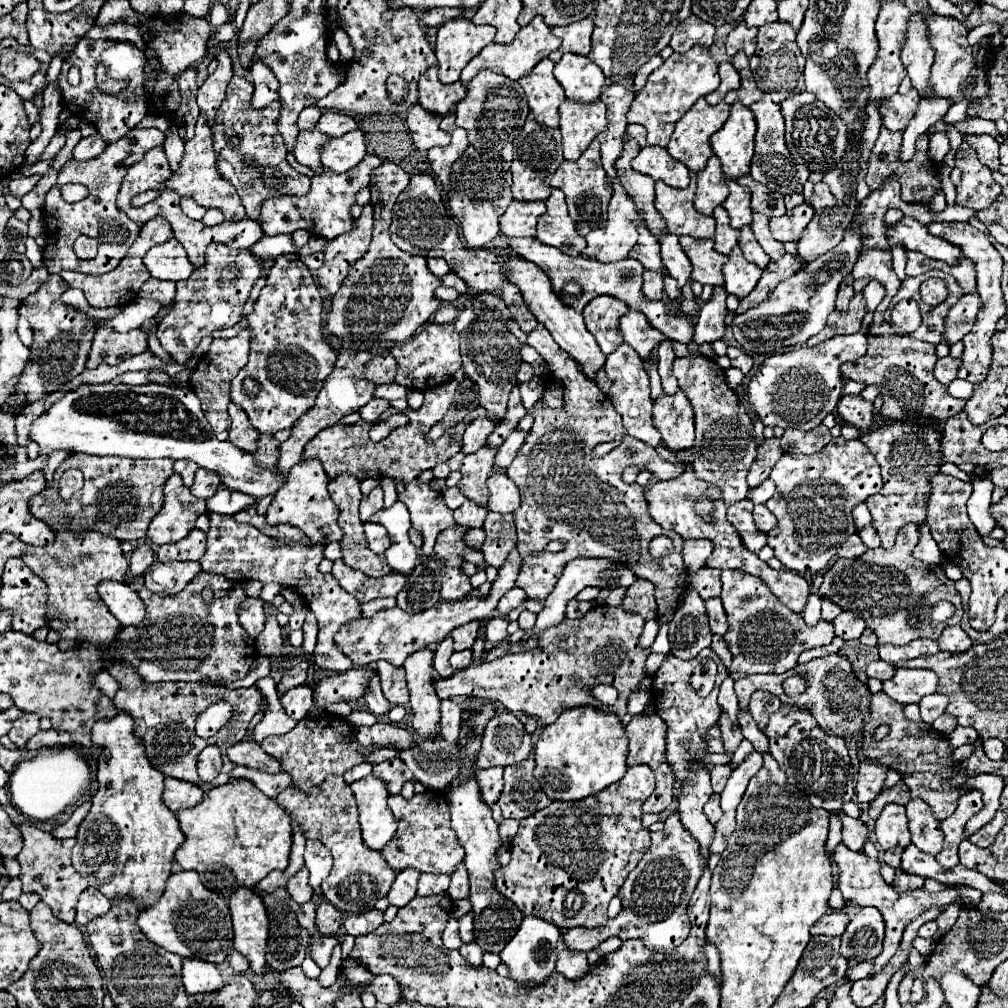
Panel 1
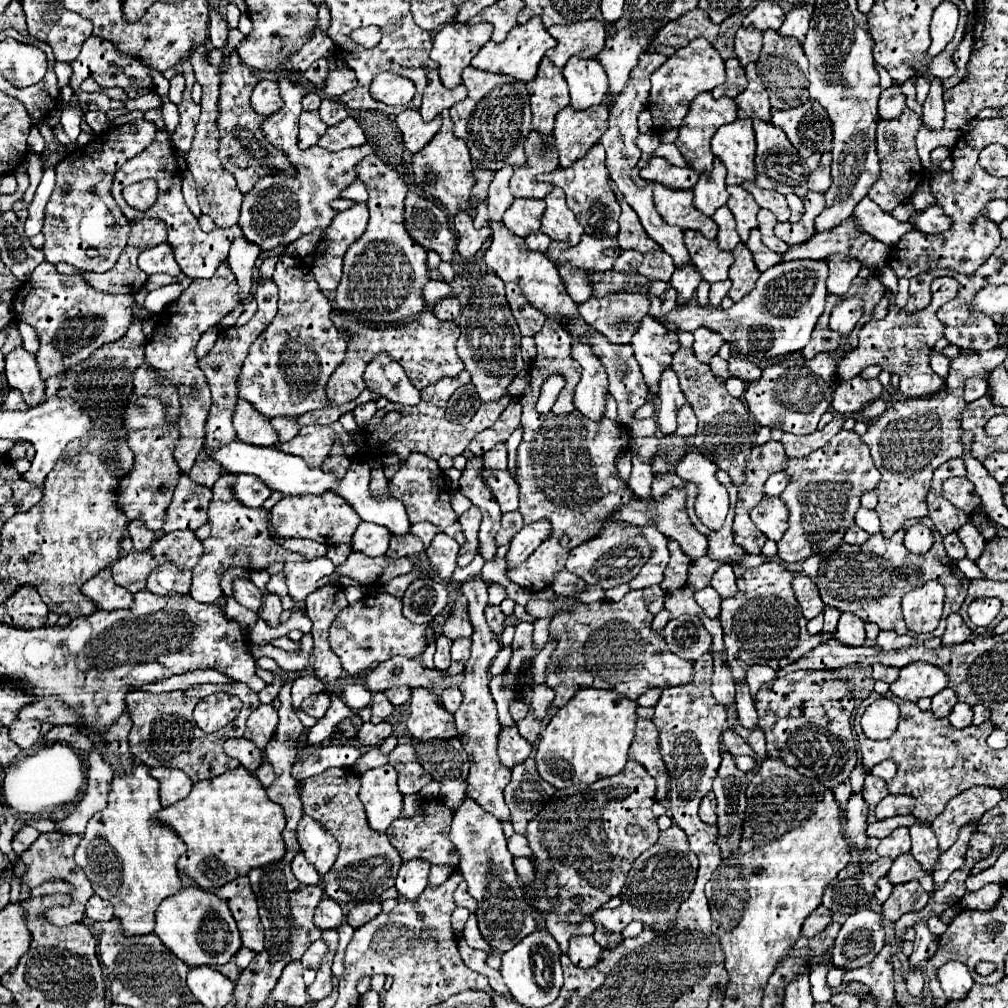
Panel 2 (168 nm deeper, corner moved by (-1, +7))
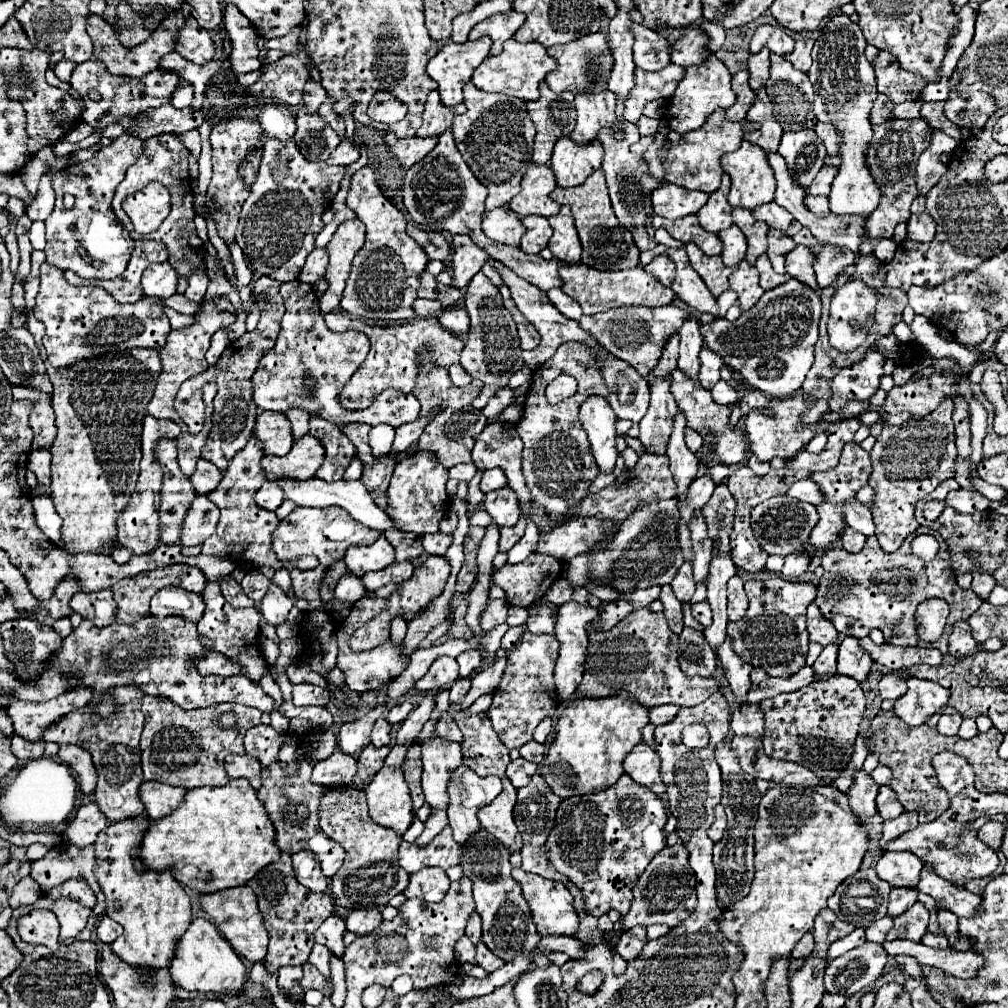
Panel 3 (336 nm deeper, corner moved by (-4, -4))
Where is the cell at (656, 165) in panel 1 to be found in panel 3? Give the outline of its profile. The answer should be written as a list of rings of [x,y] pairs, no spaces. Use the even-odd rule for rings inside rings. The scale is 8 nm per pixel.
[[[664,181],[662,187],[658,187],[658,191],[654,191],[652,205],[654,205],[656,215],[668,217],[668,219],[678,219],[678,217],[696,213],[708,201],[708,197],[710,197],[708,193],[682,189],[678,185]]]

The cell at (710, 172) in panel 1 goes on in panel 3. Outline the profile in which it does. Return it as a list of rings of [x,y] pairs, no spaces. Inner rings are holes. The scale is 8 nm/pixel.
[[[724,173],[720,189],[714,191],[710,195],[708,203],[696,213],[700,225],[710,233],[718,233],[718,231],[732,225],[732,207],[730,207],[728,199],[726,199],[728,191],[730,191],[730,177]]]

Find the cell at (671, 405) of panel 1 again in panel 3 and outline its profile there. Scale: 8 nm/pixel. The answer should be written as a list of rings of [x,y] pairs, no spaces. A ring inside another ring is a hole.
[[[686,427],[686,445],[688,445],[688,449],[692,453],[696,453],[700,449],[700,445],[702,445],[702,435],[698,431]]]

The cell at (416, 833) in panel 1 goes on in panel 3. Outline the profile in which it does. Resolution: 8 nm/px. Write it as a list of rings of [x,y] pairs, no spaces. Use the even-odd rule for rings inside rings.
[[[444,827],[442,833],[438,833],[424,847],[402,841],[398,863],[408,873],[416,873],[424,867],[448,869],[448,867],[460,863],[460,853],[462,853],[462,847],[458,843],[454,843],[454,839],[450,835],[450,827]]]

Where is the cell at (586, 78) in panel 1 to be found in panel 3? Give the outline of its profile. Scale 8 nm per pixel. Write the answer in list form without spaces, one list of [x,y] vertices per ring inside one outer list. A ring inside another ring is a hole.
[[[608,89],[604,91],[580,91],[576,93],[576,127],[570,137],[576,143],[590,143],[596,139],[602,127],[612,127],[616,123],[616,95]]]

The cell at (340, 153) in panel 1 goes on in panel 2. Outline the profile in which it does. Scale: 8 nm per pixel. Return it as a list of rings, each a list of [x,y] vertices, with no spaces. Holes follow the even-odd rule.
[[[347,116],[347,120],[339,122],[337,126],[331,126],[319,140],[319,146],[325,150],[343,150],[351,146],[365,144],[365,132],[357,124],[355,118]]]

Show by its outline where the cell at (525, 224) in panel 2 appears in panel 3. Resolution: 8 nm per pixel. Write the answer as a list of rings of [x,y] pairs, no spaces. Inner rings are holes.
[[[530,215],[522,217],[522,225],[526,227],[526,233],[522,235],[520,249],[524,253],[540,253],[540,249],[544,249],[552,237],[552,227],[548,225],[548,219],[540,215]]]

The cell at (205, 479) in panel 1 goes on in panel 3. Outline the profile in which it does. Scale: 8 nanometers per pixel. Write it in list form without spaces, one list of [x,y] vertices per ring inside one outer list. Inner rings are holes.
[[[200,459],[198,465],[196,465],[196,471],[194,475],[190,477],[196,493],[202,493],[202,495],[208,495],[210,491],[214,491],[214,487],[218,487],[222,479],[222,473],[218,467],[214,467],[210,461],[206,459]]]

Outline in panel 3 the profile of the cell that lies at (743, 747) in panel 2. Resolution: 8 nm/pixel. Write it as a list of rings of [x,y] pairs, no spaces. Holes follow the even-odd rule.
[[[734,737],[730,747],[740,759],[740,767],[752,775],[754,779],[766,779],[786,785],[818,785],[822,783],[812,771],[798,763],[790,761],[776,761],[766,757],[762,749],[762,741],[752,737]]]

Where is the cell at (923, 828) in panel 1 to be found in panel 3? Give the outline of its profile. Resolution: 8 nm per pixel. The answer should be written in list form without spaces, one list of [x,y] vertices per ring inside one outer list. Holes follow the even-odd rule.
[[[926,867],[920,873],[918,891],[928,893],[944,909],[956,913],[958,917],[974,917],[978,907],[980,907],[980,903],[982,903],[980,895],[974,895],[968,889],[958,889],[958,887],[950,885],[948,881],[938,877],[934,869],[926,869]]]

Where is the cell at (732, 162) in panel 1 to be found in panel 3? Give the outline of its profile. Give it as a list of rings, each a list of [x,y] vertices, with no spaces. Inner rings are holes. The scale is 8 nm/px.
[[[742,141],[732,153],[722,155],[722,169],[730,175],[732,187],[728,201],[732,207],[754,209],[774,201],[774,173],[766,153],[750,141]]]

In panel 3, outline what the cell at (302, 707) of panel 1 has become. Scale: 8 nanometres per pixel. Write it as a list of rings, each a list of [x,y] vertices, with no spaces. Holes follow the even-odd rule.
[[[296,685],[294,687],[294,705],[328,705],[330,691],[314,685]]]

